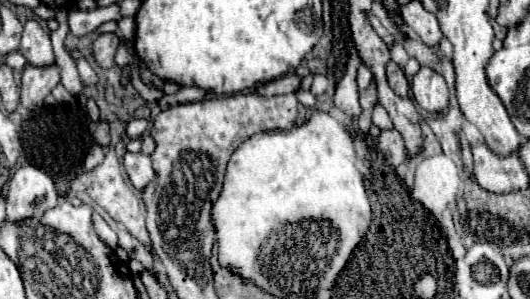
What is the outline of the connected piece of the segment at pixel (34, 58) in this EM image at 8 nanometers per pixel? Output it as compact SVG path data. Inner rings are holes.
M27 19L25 27L23 27L23 37L21 37L19 49L29 63L35 63L39 67L55 61L49 31L43 27L43 23L39 19Z

